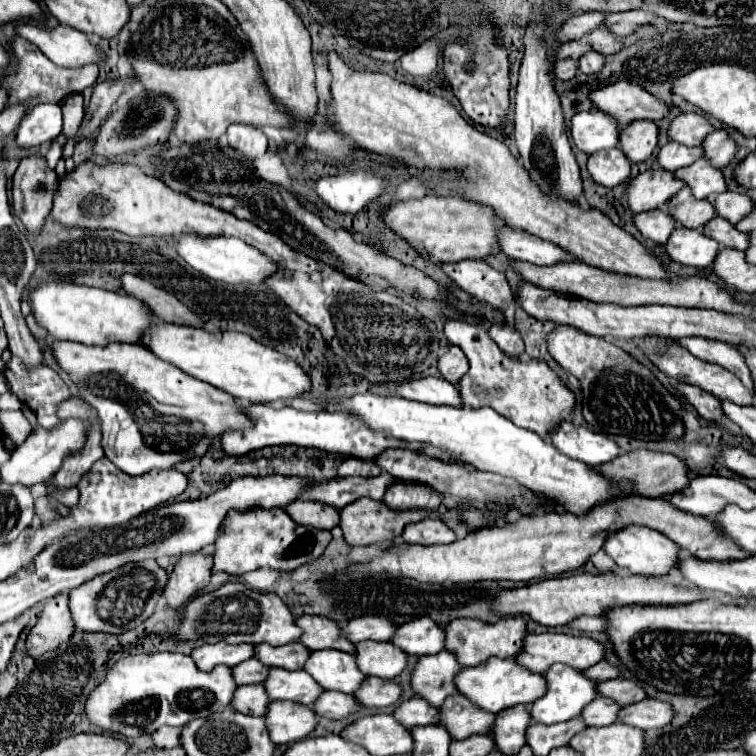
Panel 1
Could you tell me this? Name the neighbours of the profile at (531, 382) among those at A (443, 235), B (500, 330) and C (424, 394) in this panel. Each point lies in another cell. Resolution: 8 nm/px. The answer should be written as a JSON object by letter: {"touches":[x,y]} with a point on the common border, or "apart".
{"A":"apart","B":{"touches":[501,348]},"C":{"touches":[459,397]}}

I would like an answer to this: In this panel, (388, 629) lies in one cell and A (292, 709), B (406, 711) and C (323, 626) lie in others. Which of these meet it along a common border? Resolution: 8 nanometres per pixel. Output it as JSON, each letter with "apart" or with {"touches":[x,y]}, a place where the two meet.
{"A":"apart","B":"apart","C":{"touches":[347,637]}}

